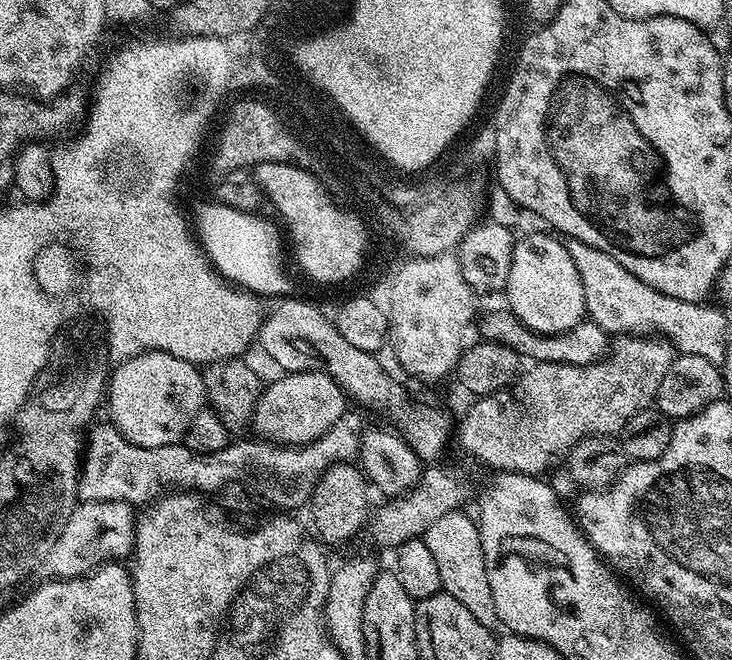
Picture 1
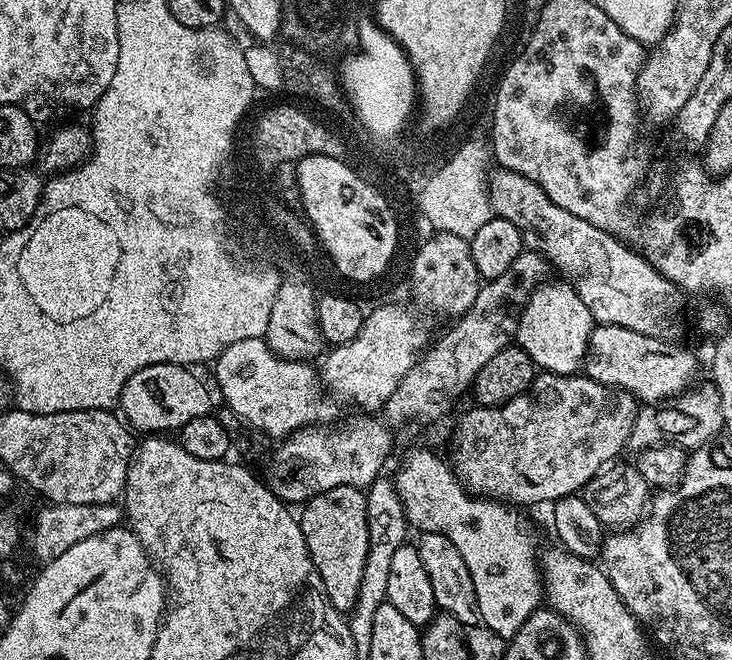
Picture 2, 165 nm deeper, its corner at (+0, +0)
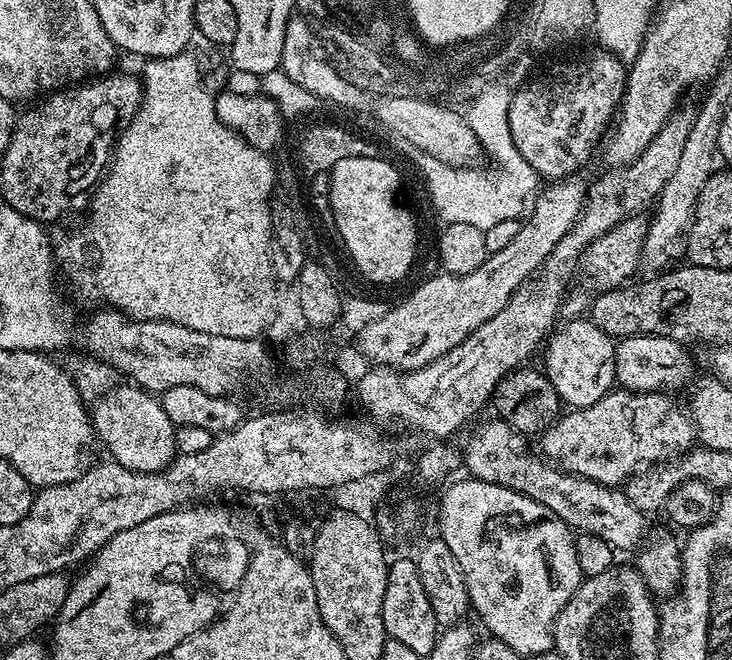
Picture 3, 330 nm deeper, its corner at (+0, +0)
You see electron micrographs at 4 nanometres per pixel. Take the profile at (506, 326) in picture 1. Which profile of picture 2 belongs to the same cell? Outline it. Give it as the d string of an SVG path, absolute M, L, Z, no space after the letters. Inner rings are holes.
M596 324L592 329L591 342L588 344L588 353L584 356L583 375L589 376L594 382L604 384L622 392L635 396L637 401L648 406L656 406L659 400L671 401L693 387L692 379L696 376L696 356L687 352L680 344L671 344L663 340L663 335L647 336L624 326Z

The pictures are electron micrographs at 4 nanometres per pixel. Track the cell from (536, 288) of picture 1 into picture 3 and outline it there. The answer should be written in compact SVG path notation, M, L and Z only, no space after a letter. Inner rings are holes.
M591 318L569 319L561 323L547 337L543 352L543 371L554 386L554 390L558 390L561 401L569 409L594 406L594 402L602 399L607 392L613 391L616 384L616 340L606 335L598 326L594 326Z

